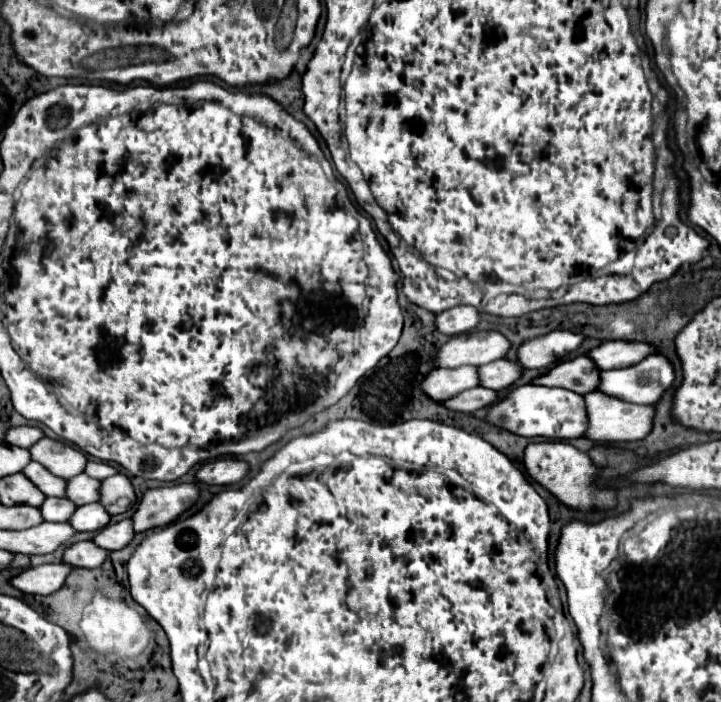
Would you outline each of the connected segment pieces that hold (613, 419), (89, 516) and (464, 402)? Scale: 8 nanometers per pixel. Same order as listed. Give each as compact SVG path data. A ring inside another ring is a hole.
M585 394L585 410L589 426L585 430L585 438L593 442L607 442L607 444L621 444L641 440L651 432L655 408L653 406L639 406L639 404L625 404L621 400L613 400L611 396L601 394Z
M93 502L93 504L79 506L73 512L73 516L69 518L69 524L71 524L71 528L93 528L93 530L101 530L101 528L107 526L109 518L111 516L105 510L101 510L97 502Z
M477 386L477 388L463 390L463 392L447 398L447 400L443 400L441 404L449 410L455 410L455 412L475 412L479 408L493 404L495 400L497 400L497 392Z

